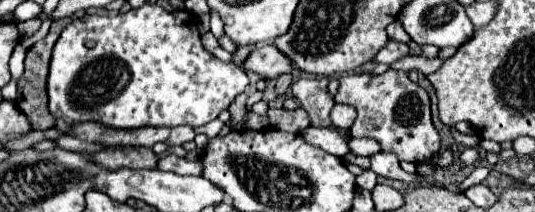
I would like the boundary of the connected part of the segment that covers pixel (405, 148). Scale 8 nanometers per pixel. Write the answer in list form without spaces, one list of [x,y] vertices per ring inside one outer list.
[[[387,70],[379,76],[345,76],[343,104],[351,104],[357,110],[349,134],[353,138],[375,138],[383,152],[393,152],[399,160],[419,164],[433,158],[441,148],[441,138],[431,122],[429,94],[419,84],[413,84],[403,70]]]

